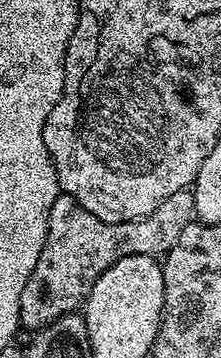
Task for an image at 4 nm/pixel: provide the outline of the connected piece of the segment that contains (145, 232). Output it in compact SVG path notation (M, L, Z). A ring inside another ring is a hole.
M181 189L176 191L176 195L168 195L168 199L164 199L164 203L156 207L156 211L152 211L146 217L124 223L104 223L104 219L96 219L96 215L92 215L92 211L84 208L75 197L59 195L56 203L52 203L44 251L40 251L40 259L28 283L24 283L24 292L20 294L21 324L25 328L27 325L30 331L37 331L51 325L57 317L79 312L85 306L86 297L92 291L92 287L96 287L96 279L100 279L100 275L104 275L104 271L108 271L112 263L128 255L164 255L174 246L176 239L180 239L184 227L188 227L193 220L194 195L190 189Z

